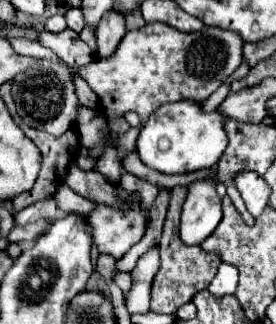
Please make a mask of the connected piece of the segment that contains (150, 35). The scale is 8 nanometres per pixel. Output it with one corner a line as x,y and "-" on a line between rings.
152,22
126,32
112,56
94,58
82,68
66,68
88,82
88,86
98,94
100,108
108,118
122,116
132,110
146,122
162,104
206,100
242,64
242,46
242,36
232,30
204,26
198,32
180,32
168,24

